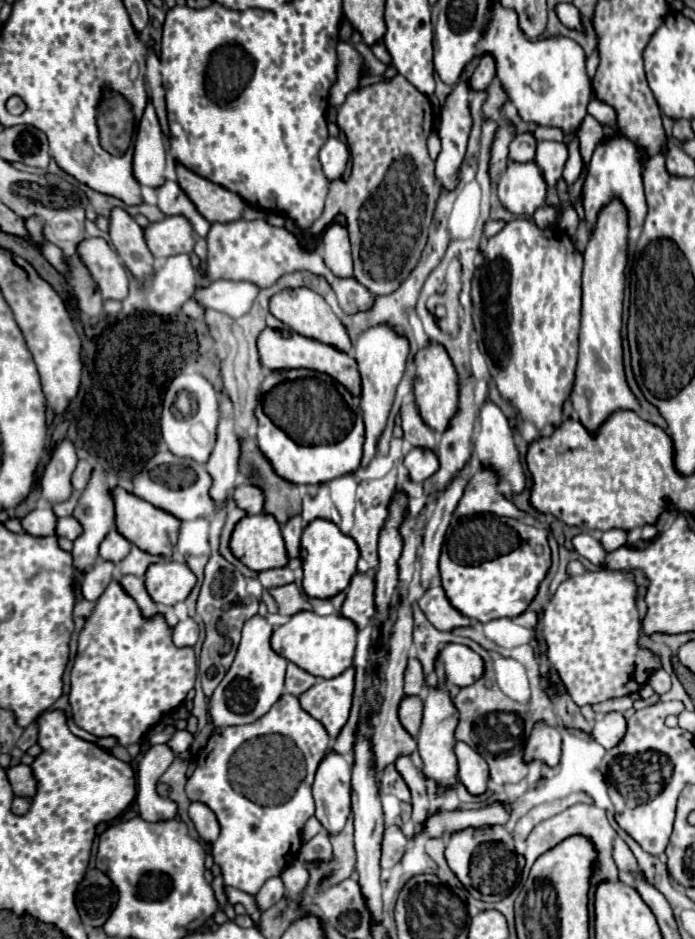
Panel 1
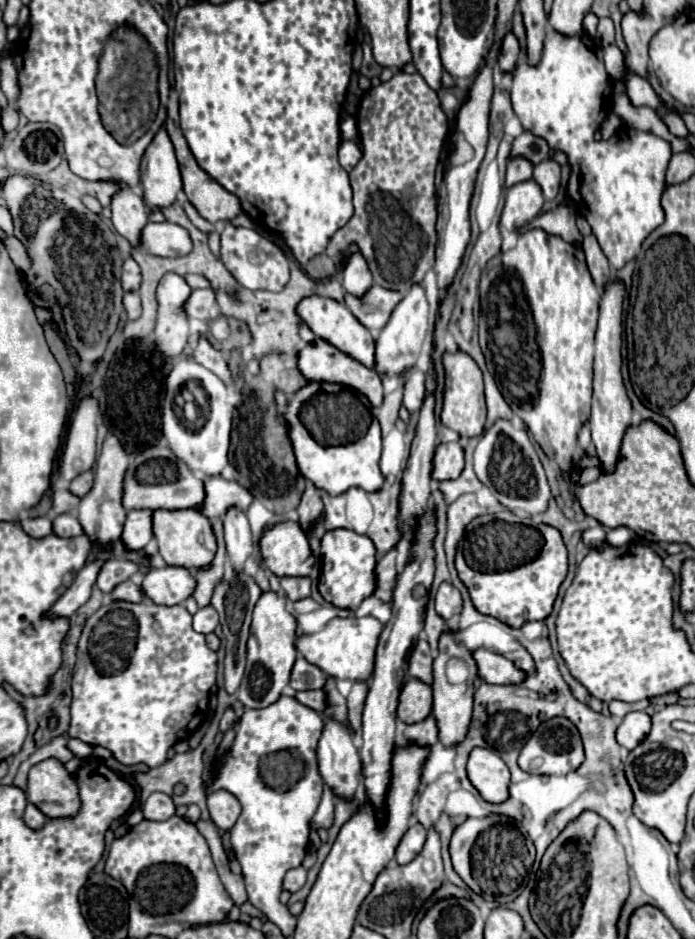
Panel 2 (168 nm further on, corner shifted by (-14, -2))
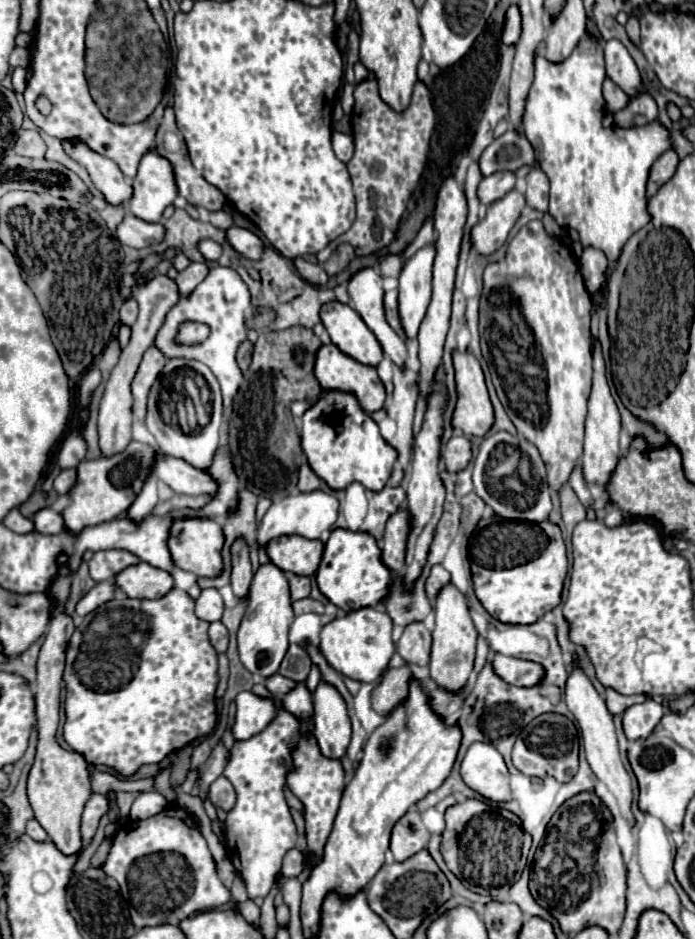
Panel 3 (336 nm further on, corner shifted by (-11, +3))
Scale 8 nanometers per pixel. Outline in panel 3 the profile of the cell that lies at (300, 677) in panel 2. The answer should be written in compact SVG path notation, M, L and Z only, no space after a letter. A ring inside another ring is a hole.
M291 645L283 663L281 663L281 669L279 673L287 679L293 679L293 681L305 681L307 675L311 671L311 659L307 655L307 651L301 647L301 645Z

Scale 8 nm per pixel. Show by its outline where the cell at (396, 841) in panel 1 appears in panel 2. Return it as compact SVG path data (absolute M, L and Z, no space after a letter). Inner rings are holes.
M414 822L408 828L408 832L404 834L404 838L400 840L400 844L396 848L398 864L408 864L410 860L414 860L414 856L418 856L418 852L422 850L422 846L426 842L426 834L428 834L428 830L418 822Z

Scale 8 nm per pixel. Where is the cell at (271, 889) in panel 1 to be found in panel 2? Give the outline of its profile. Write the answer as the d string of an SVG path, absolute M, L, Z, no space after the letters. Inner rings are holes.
M298 866L298 868L292 868L290 872L286 872L284 876L284 888L290 890L290 892L296 892L304 886L306 882L306 868L304 866Z

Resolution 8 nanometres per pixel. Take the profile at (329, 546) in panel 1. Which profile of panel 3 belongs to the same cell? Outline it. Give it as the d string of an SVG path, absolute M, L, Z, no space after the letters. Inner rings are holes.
M349 529L331 531L317 569L317 585L333 605L347 613L361 607L375 607L385 599L389 583L391 571L381 563L381 549L371 535Z

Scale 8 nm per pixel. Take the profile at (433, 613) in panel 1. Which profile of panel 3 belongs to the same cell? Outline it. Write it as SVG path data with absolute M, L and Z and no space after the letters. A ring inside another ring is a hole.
M435 565L435 567L431 569L431 575L429 575L427 583L425 583L425 591L427 591L427 597L429 597L431 605L435 605L435 595L439 595L439 591L441 591L447 583L451 583L449 573L443 569L443 565Z

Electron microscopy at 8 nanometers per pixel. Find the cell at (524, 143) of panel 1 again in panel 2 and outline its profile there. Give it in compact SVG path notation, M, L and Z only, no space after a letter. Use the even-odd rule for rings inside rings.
M510 160L506 166L506 182L504 186L510 188L518 182L526 182L532 178L532 164L526 164L526 160Z

